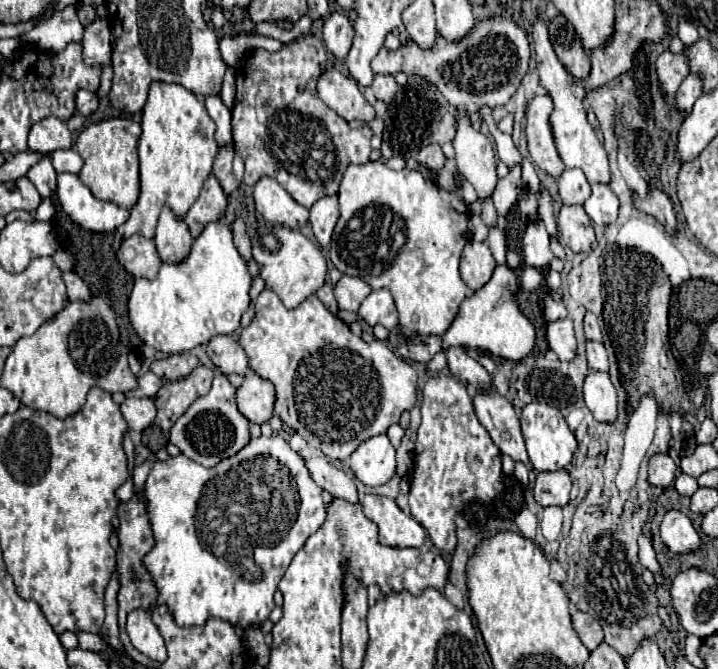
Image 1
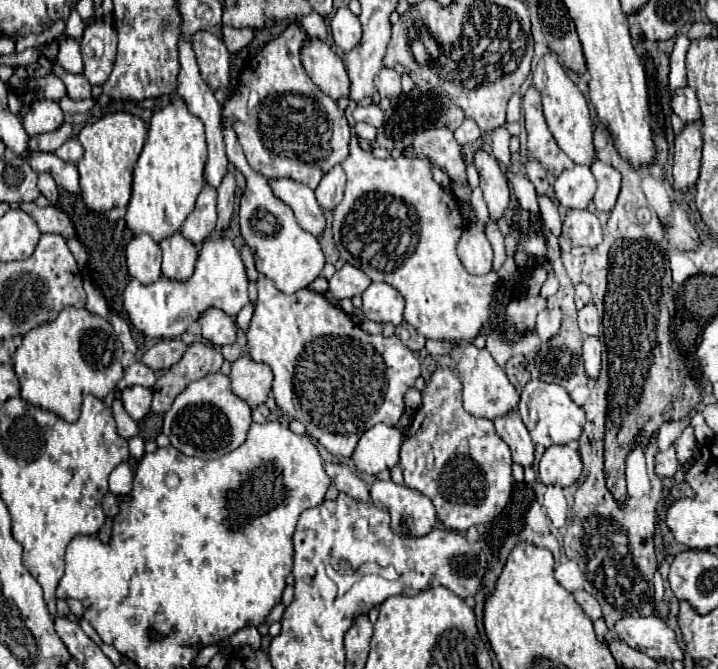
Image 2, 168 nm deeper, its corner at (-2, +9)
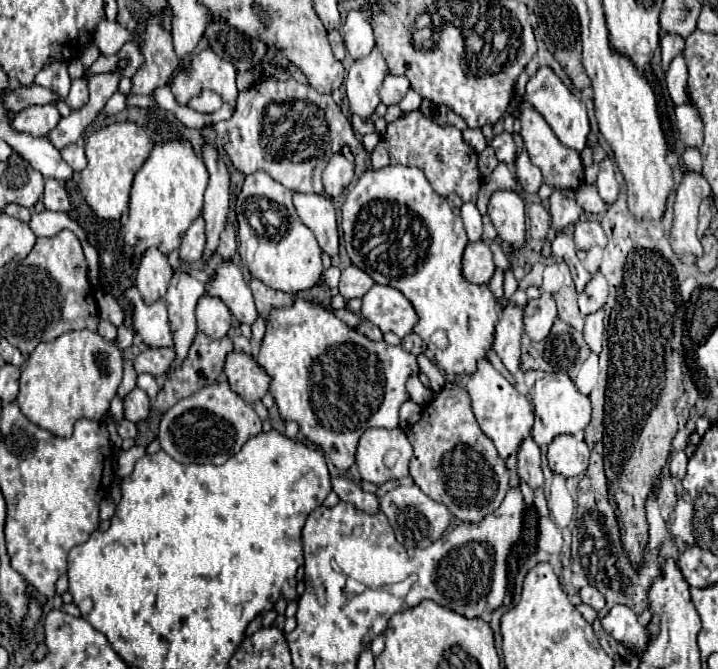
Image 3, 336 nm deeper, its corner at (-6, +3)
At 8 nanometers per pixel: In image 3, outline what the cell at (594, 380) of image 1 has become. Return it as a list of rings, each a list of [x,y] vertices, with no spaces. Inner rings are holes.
[[[603,309],[585,317],[585,329],[583,329],[585,343],[589,349],[599,355],[601,353],[601,341],[603,341]]]

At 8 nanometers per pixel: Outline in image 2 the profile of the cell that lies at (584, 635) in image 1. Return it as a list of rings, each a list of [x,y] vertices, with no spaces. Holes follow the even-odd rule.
[[[583,589],[575,591],[573,595],[575,595],[575,601],[583,607],[583,611],[585,611],[593,621],[601,617],[601,605],[597,603],[597,599],[595,599],[593,595],[589,595],[589,593],[587,593],[587,591],[583,591]]]

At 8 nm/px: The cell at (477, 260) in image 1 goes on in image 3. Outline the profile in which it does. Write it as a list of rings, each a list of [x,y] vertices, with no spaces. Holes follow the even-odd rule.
[[[475,241],[465,247],[463,255],[463,275],[469,283],[489,283],[493,277],[495,263],[493,263],[493,253],[485,241]]]

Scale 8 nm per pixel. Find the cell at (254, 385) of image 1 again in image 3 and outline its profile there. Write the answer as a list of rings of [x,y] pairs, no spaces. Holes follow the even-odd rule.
[[[233,351],[227,357],[225,375],[229,379],[231,389],[247,403],[255,403],[263,399],[263,395],[269,391],[271,385],[271,377],[267,375],[267,371],[261,369],[251,355],[237,351]]]

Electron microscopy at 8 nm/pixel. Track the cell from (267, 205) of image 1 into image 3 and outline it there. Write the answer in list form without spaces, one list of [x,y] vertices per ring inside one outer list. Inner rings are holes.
[[[293,193],[293,205],[299,219],[315,233],[321,249],[327,255],[335,255],[339,251],[339,235],[331,199],[325,195]]]

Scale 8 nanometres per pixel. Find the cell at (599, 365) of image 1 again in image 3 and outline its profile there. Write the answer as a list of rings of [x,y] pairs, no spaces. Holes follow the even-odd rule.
[[[597,271],[597,273],[593,273],[593,279],[587,283],[585,291],[579,295],[581,315],[587,317],[587,315],[599,311],[605,305],[605,299],[607,299],[607,281]]]

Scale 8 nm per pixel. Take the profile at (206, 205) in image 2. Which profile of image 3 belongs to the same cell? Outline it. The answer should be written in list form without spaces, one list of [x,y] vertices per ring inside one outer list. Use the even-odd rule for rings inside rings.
[[[197,217],[191,223],[191,227],[187,229],[187,233],[183,235],[183,243],[179,247],[181,261],[193,263],[193,261],[201,259],[205,243],[207,243],[207,235],[205,235],[205,229],[203,229],[203,217]]]

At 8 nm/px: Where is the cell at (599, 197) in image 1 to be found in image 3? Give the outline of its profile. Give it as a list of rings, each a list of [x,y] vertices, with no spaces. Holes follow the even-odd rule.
[[[603,159],[599,165],[599,177],[597,177],[597,191],[601,195],[601,199],[607,205],[613,205],[617,201],[619,195],[619,181],[615,177],[615,169],[613,169],[613,159]]]

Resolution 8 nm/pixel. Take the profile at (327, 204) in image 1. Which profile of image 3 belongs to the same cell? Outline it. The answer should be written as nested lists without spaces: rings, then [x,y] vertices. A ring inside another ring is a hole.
[[[333,155],[323,171],[325,195],[337,199],[351,181],[353,181],[353,163],[343,155]]]

